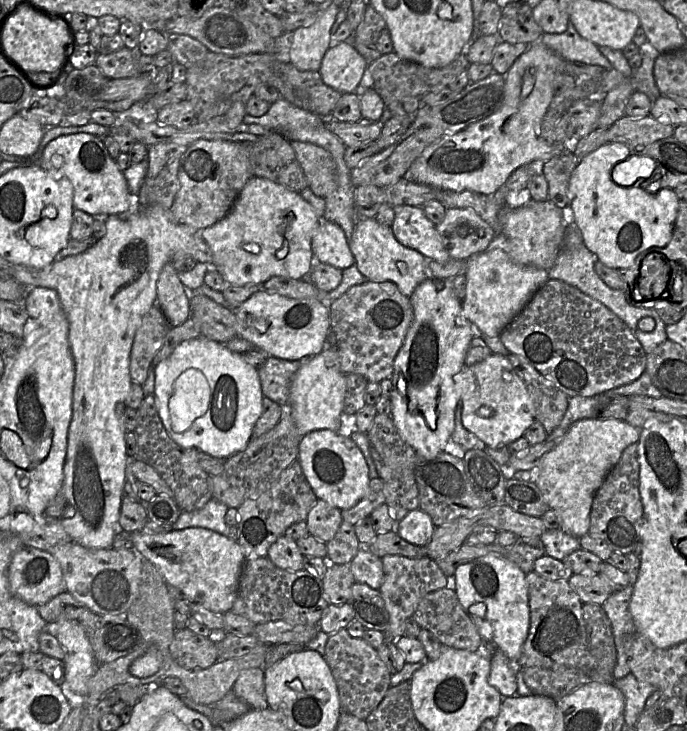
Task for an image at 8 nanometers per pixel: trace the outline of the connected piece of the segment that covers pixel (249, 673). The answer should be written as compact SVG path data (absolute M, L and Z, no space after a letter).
M250 668L240 673L232 688L233 693L251 709L268 708L265 693L264 669Z

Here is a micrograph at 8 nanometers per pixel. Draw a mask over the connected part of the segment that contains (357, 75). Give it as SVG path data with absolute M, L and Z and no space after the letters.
M349 41L330 47L318 70L323 82L344 93L358 93L366 81L368 63Z

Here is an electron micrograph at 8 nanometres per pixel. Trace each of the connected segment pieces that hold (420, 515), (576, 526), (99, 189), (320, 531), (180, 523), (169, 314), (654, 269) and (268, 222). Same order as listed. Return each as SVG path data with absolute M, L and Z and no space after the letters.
M418 508L398 522L396 533L415 546L425 547L430 542L435 529L431 517Z
M599 417L586 418L575 422L554 448L544 456L539 465L537 486L549 509L558 515L561 530L578 539L589 533L591 507L596 492L611 469L618 463L625 448L637 443L639 437L640 428L625 421Z
M91 134L62 135L51 140L44 148L40 167L53 173L63 174L73 185L73 207L96 218L131 216L142 207L138 195L133 195L127 180L107 151L102 140Z
M318 499L305 520L309 535L324 543L329 542L343 523L341 512L327 502Z
M212 498L201 509L182 512L172 528L183 530L190 527L201 527L226 536L229 531L229 526L225 523L227 510L227 505Z
M167 262L160 272L156 304L172 327L182 325L191 316L190 291L180 281L172 262Z
M649 252L640 265L637 289L650 299L663 298L661 293L668 282L670 266L662 253Z
M253 176L239 192L227 215L202 229L200 235L212 253L210 268L218 271L229 284L262 285L272 276L309 280L308 276L315 263L311 240L320 222L313 207L298 192L269 179Z

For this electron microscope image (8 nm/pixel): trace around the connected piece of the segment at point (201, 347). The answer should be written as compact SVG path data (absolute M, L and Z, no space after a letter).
M204 336L178 344L166 359L157 364L154 399L159 417L170 437L181 447L194 448L226 460L244 450L252 440L253 427L262 414L263 393L258 370L246 363L240 353Z

